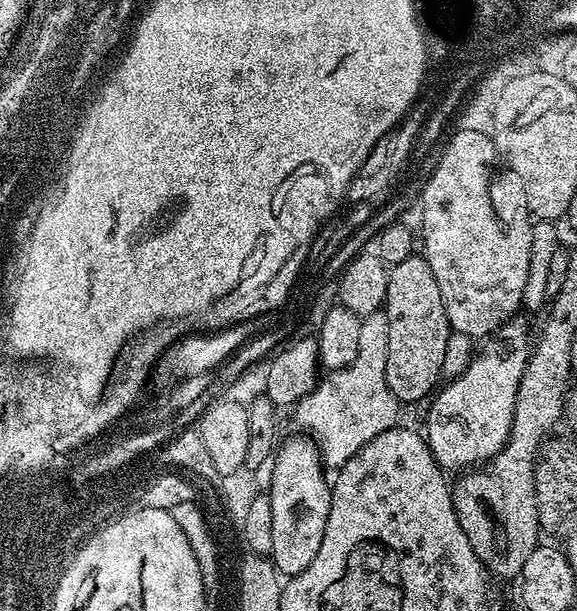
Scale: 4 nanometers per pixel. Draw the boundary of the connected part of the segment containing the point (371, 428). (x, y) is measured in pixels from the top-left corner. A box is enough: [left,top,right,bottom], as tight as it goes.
[294,311,402,470]

